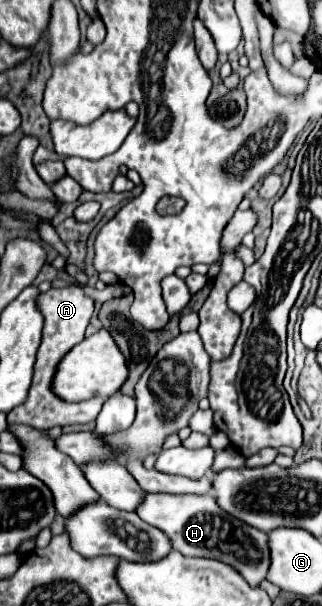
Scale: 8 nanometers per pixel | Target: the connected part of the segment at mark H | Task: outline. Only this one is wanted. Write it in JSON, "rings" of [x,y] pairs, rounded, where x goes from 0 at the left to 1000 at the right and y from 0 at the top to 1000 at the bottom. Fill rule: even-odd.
{"rings":[[[457,815],[450,828],[425,838],[425,848],[469,868],[488,868],[494,875],[506,875],[525,891],[537,894],[537,904],[556,908],[575,917],[618,917],[618,921],[661,921],[680,927],[699,927],[711,934],[724,934],[742,947],[755,947],[755,954],[798,970],[823,954],[829,954],[829,937],[842,934],[842,911],[829,908],[829,881],[780,871],[773,865],[755,865],[742,855],[693,845],[693,838],[680,838],[680,832],[668,832],[668,818],[661,815]]]}

